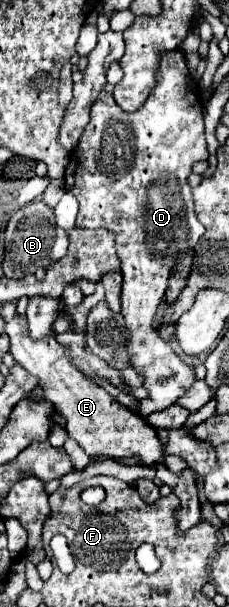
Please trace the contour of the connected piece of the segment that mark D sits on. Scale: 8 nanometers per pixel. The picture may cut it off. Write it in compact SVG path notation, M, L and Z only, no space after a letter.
M170 50L164 52L164 60L158 62L158 74L156 74L156 86L136 112L122 112L122 108L114 102L114 96L104 92L96 98L90 122L86 124L86 130L82 132L82 138L78 142L78 150L70 154L70 164L66 166L66 178L64 188L66 192L74 194L80 202L80 212L76 226L86 230L110 230L116 236L116 246L124 248L124 256L120 258L120 272L122 272L122 316L130 330L130 342L128 342L128 364L138 372L142 378L142 388L146 388L148 396L140 400L138 414L142 418L148 418L154 412L160 412L172 404L190 388L194 382L194 370L186 366L172 350L170 344L160 340L156 326L152 324L154 314L158 312L158 306L164 298L166 284L170 270L176 262L180 262L200 236L204 234L204 226L198 222L194 214L194 202L192 192L188 184L188 176L192 172L192 164L198 160L208 160L206 140L204 140L204 114L202 114L202 102L196 94L194 100L194 82L186 68L184 52Z

